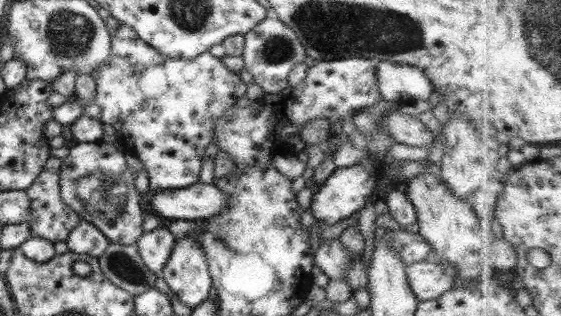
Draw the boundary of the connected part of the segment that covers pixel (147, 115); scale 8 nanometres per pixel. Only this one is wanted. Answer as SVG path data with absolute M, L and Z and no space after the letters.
M108 16L105 20L105 26L110 34L110 52L108 52L108 59L104 60L95 71L91 74L95 81L95 95L91 98L91 101L100 107L100 121L107 123L110 127L114 128L117 142L122 145L122 148L126 153L130 153L136 159L139 159L146 170L147 178L149 179L148 192L154 194L154 192L168 191L172 189L181 189L194 185L198 182L198 174L200 173L200 160L203 157L204 147L208 145L212 137L213 121L219 118L220 114L228 110L229 107L235 105L238 97L242 96L246 91L246 84L240 80L238 73L228 71L224 64L220 62L220 59L212 57L210 53L205 52L190 60L178 60L170 59L167 56L160 55L160 53L154 51L152 47L149 47L146 43L135 34L135 31L128 27L125 23L116 21L113 17Z

